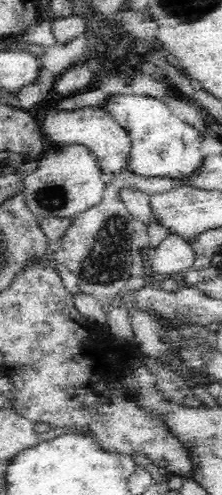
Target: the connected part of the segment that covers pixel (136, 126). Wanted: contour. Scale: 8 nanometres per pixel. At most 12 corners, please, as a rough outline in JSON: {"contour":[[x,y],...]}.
{"contour":[[109,95],[125,129],[125,171],[192,186],[205,137],[163,99]]}

